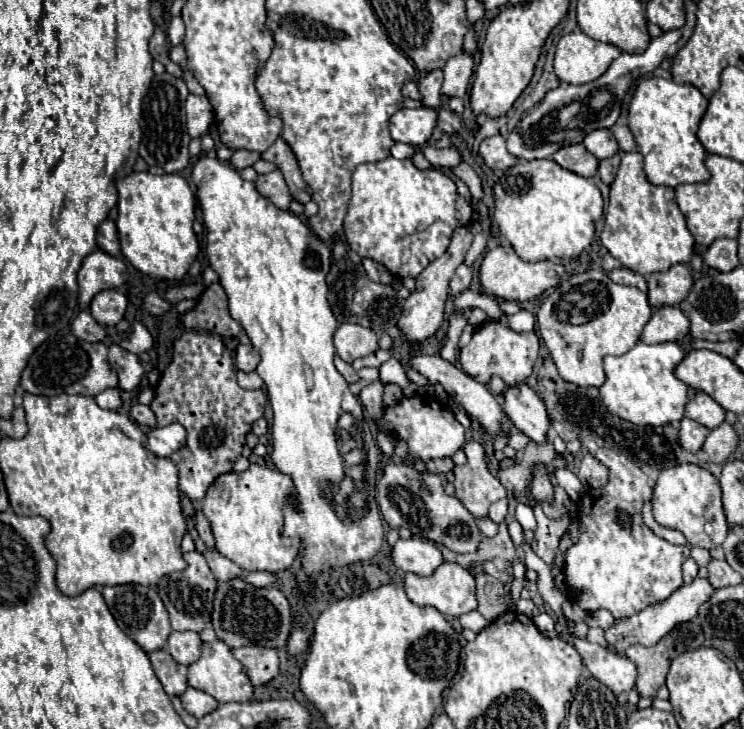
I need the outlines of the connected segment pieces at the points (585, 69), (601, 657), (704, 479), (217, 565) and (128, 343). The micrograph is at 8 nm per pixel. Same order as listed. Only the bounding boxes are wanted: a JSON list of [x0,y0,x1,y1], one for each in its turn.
[[554,30,620,84],[574,638,636,696],[654,464,728,550],[196,538,244,582],[120,324,154,354]]

